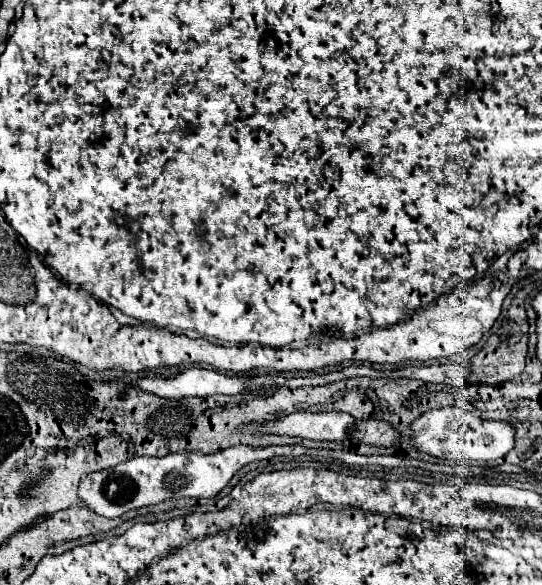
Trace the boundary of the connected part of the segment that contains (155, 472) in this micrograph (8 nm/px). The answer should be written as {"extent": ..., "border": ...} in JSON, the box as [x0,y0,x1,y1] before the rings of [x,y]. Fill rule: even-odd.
{"extent":[79,446,271,518],"border":[[[235,446],[221,452],[221,460],[217,454],[167,454],[163,458],[131,458],[111,470],[99,470],[81,478],[79,498],[85,506],[105,518],[123,516],[129,510],[141,506],[153,506],[169,498],[213,498],[217,496],[229,480],[249,462],[271,458],[271,446],[267,448],[251,448],[251,446]]]}

